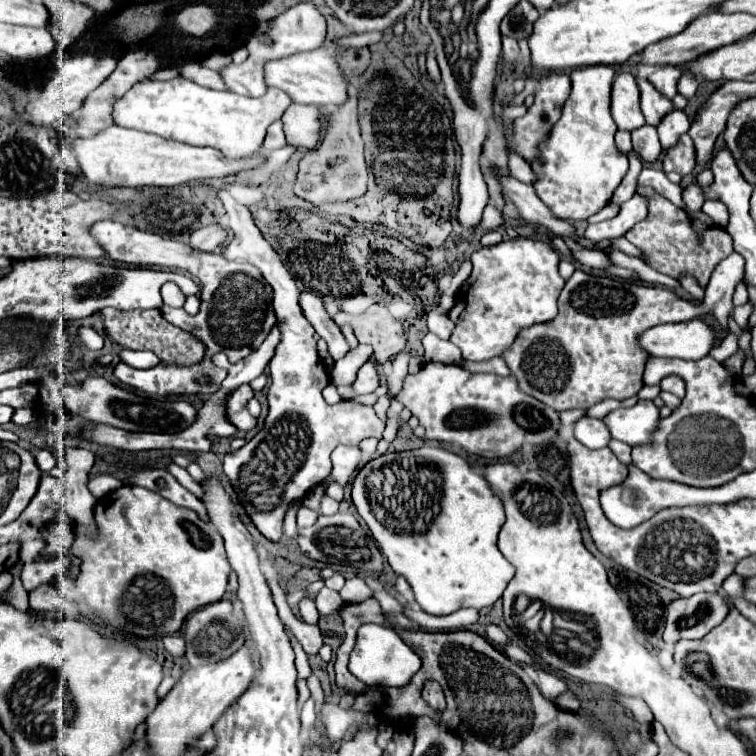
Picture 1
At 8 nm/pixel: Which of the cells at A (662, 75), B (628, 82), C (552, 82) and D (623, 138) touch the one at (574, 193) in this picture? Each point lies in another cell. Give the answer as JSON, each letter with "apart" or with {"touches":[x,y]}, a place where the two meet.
{"A":"apart","B":{"touches":[610,102]},"C":{"touches":[557,120]},"D":{"touches":[615,145]}}

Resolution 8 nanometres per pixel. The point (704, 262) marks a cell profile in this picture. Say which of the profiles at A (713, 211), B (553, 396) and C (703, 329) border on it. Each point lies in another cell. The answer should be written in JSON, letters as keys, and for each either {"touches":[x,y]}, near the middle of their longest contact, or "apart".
{"A":{"touches":[719,227]},"B":{"touches":[716,267]},"C":"apart"}

